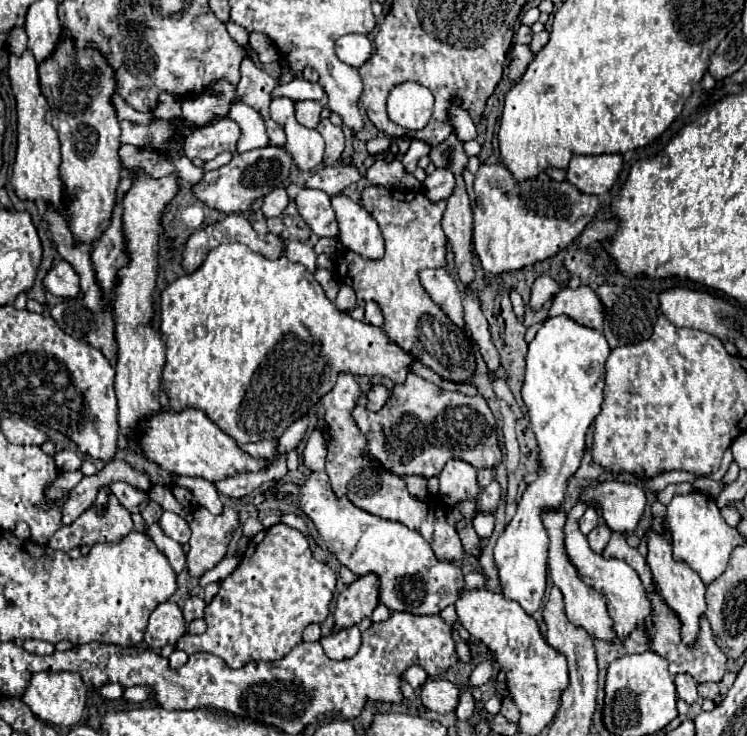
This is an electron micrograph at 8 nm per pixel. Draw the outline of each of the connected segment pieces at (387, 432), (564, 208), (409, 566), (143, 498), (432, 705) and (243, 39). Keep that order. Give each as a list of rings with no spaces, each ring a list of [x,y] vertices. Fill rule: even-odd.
[[[415,374],[391,388],[391,396],[379,412],[367,408],[367,396],[363,394],[351,416],[367,438],[365,456],[397,476],[439,476],[451,458],[459,458],[475,468],[493,468],[501,462],[495,418],[485,398],[443,390]]]
[[[481,164],[475,174],[475,194],[479,202],[473,208],[473,252],[493,274],[521,270],[555,256],[585,230],[599,208],[597,196],[579,192],[567,180],[517,182],[503,164]]]
[[[311,472],[311,478],[301,486],[283,486],[275,482],[269,490],[277,500],[293,502],[307,518],[313,520],[323,546],[347,566],[355,576],[375,574],[379,578],[379,602],[391,612],[409,612],[417,616],[439,614],[445,606],[455,604],[457,592],[463,588],[463,572],[453,562],[435,558],[431,546],[415,536],[415,530],[405,524],[369,514],[345,496],[335,496],[325,472]],[[415,578],[425,584],[425,594],[415,594]]]
[[[115,482],[108,487],[130,513],[141,513],[149,503],[149,497],[145,492],[131,488],[127,482]]]
[[[431,678],[421,686],[419,700],[425,708],[445,714],[459,704],[459,688],[445,678]]]
[[[231,20],[227,22],[227,32],[229,32],[229,36],[241,46],[241,48],[249,48],[249,34],[247,34],[247,30],[245,28],[241,28],[241,26],[237,26],[237,24],[233,24]]]

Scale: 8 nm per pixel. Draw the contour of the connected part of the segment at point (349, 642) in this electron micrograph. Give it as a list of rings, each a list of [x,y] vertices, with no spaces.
[[[351,626],[341,632],[335,632],[331,636],[325,636],[319,642],[331,660],[345,660],[345,658],[351,658],[357,654],[357,650],[361,646],[361,632],[357,626]]]

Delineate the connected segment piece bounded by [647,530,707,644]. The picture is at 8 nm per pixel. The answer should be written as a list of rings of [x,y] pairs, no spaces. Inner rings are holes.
[[[651,530],[647,534],[647,562],[649,562],[649,568],[653,572],[653,580],[659,588],[659,592],[661,592],[661,596],[665,598],[665,602],[673,608],[673,612],[683,622],[683,628],[681,628],[683,642],[693,644],[695,638],[697,638],[697,632],[699,632],[699,618],[707,608],[707,604],[705,604],[705,584],[701,582],[699,574],[691,570],[689,564],[683,564],[683,560],[673,558],[671,542],[665,540],[655,530]]]

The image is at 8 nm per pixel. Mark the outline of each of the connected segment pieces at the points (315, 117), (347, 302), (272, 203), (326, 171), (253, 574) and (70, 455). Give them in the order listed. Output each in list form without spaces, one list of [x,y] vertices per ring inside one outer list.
[[[305,100],[303,102],[303,126],[307,128],[315,128],[319,124],[319,112],[321,112],[321,104],[315,100]]]
[[[341,286],[339,290],[339,296],[335,300],[335,306],[341,310],[341,312],[347,312],[355,306],[355,292],[351,286]]]
[[[275,188],[275,190],[271,190],[271,192],[263,198],[263,208],[261,208],[261,210],[263,210],[263,214],[265,214],[267,218],[279,216],[279,214],[285,210],[287,202],[289,202],[289,198],[287,198],[285,188]]]
[[[325,166],[321,170],[317,170],[307,182],[307,188],[315,188],[315,190],[323,190],[329,196],[337,196],[341,194],[343,188],[347,188],[349,184],[357,182],[361,176],[357,172],[355,166]]]
[[[279,522],[267,530],[261,530],[249,540],[249,546],[243,552],[235,572],[219,584],[217,596],[205,606],[203,620],[207,622],[207,632],[201,636],[181,636],[175,650],[183,650],[189,656],[209,652],[223,658],[229,668],[243,668],[243,664],[255,660],[279,660],[301,642],[301,632],[305,626],[321,624],[327,618],[329,602],[335,592],[335,580],[335,572],[311,556],[307,538],[299,530]]]
[[[61,450],[61,452],[55,454],[55,464],[57,464],[57,468],[61,468],[61,470],[71,470],[71,472],[75,472],[75,470],[79,470],[79,466],[81,466],[81,458],[79,458],[75,452],[71,452],[71,450]]]

